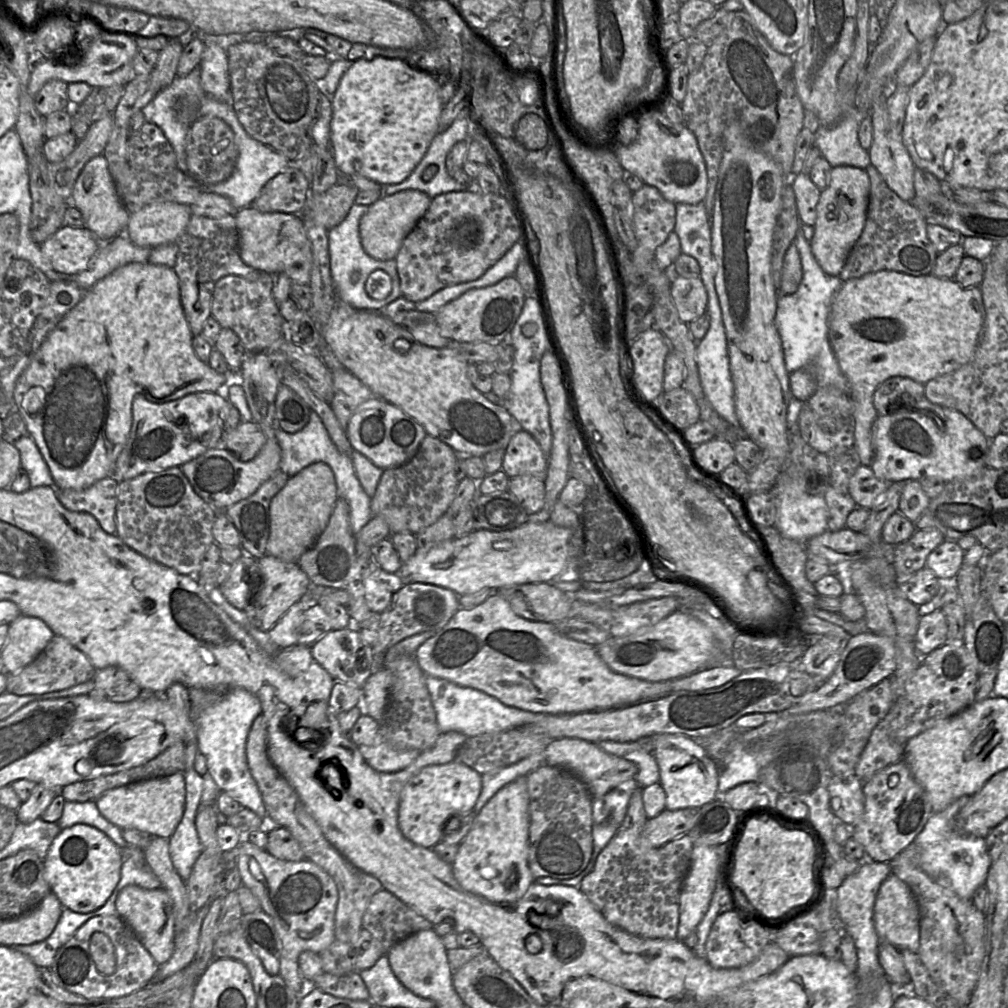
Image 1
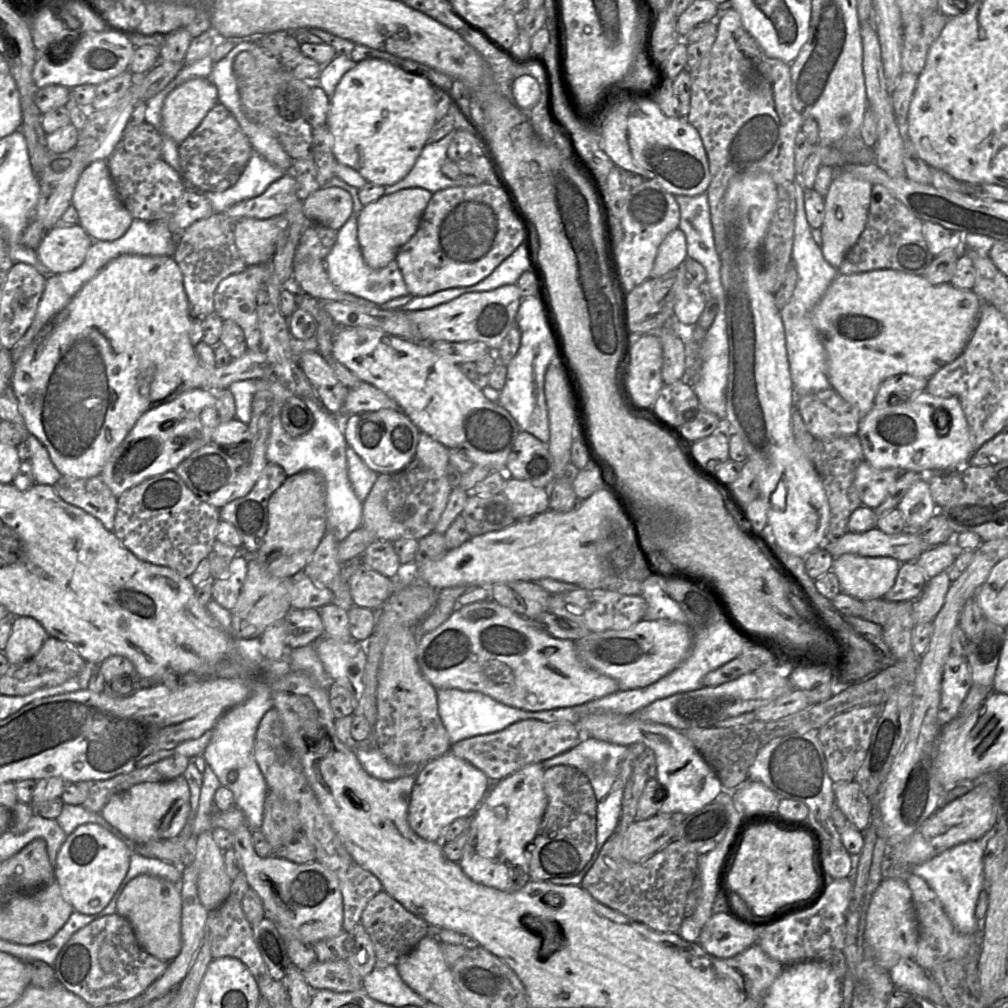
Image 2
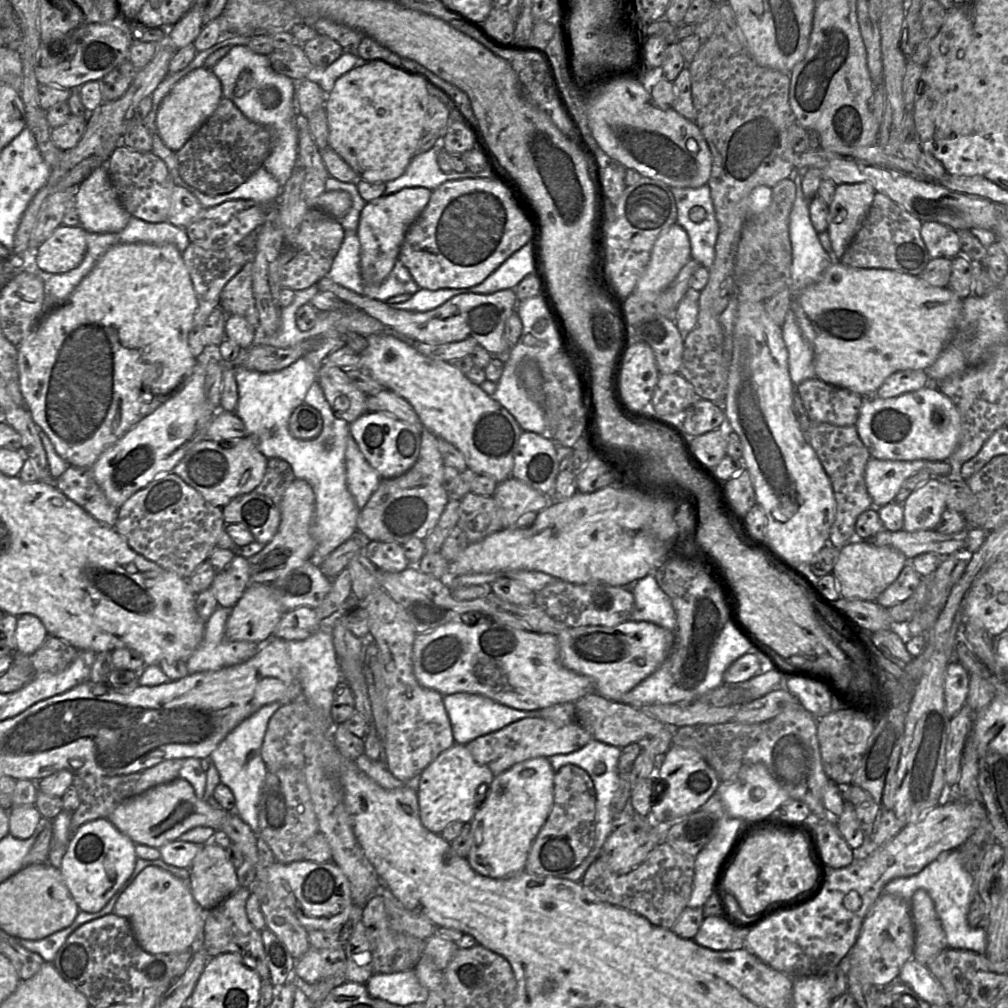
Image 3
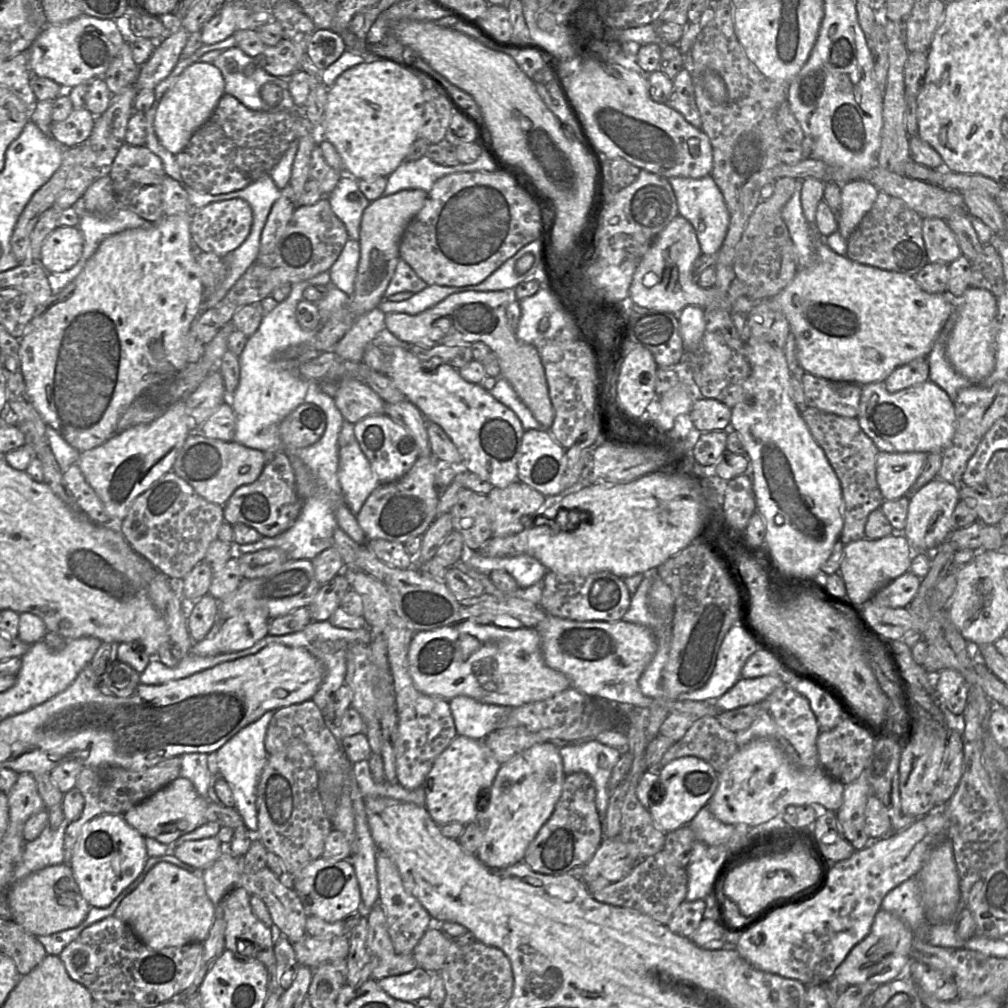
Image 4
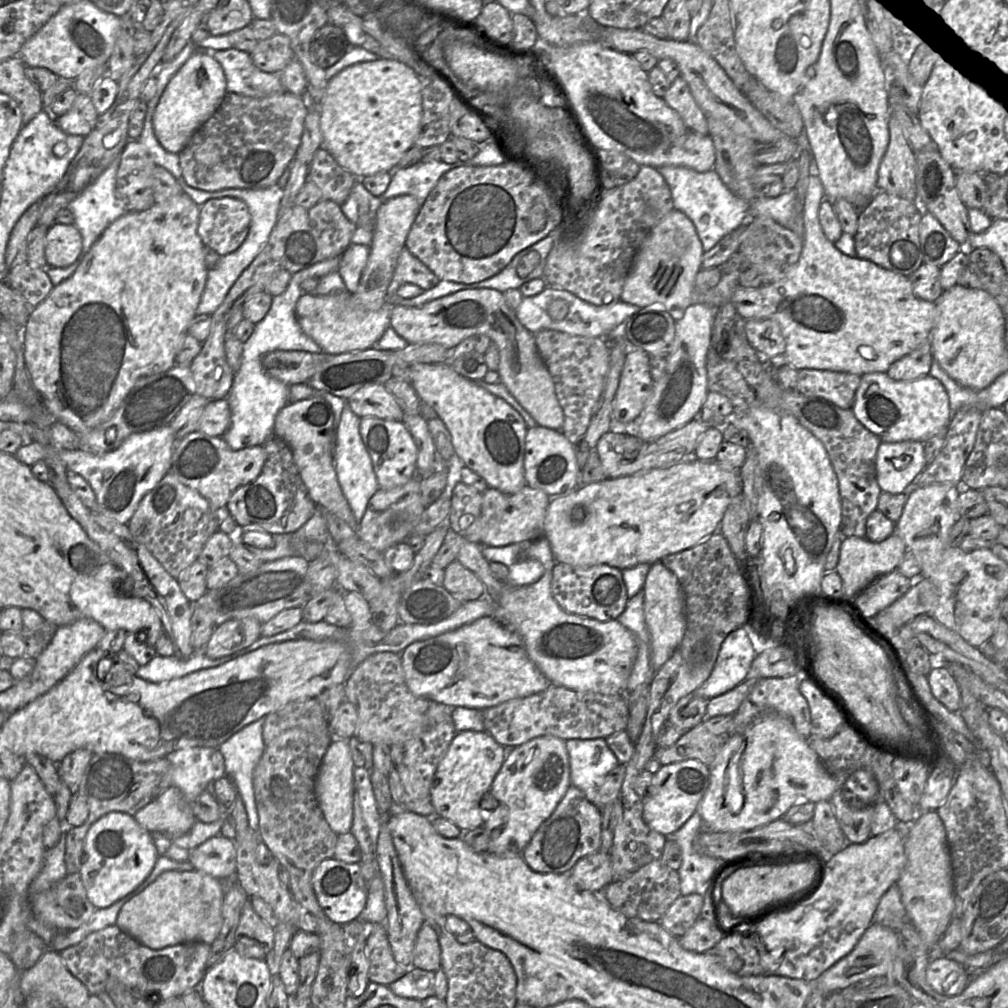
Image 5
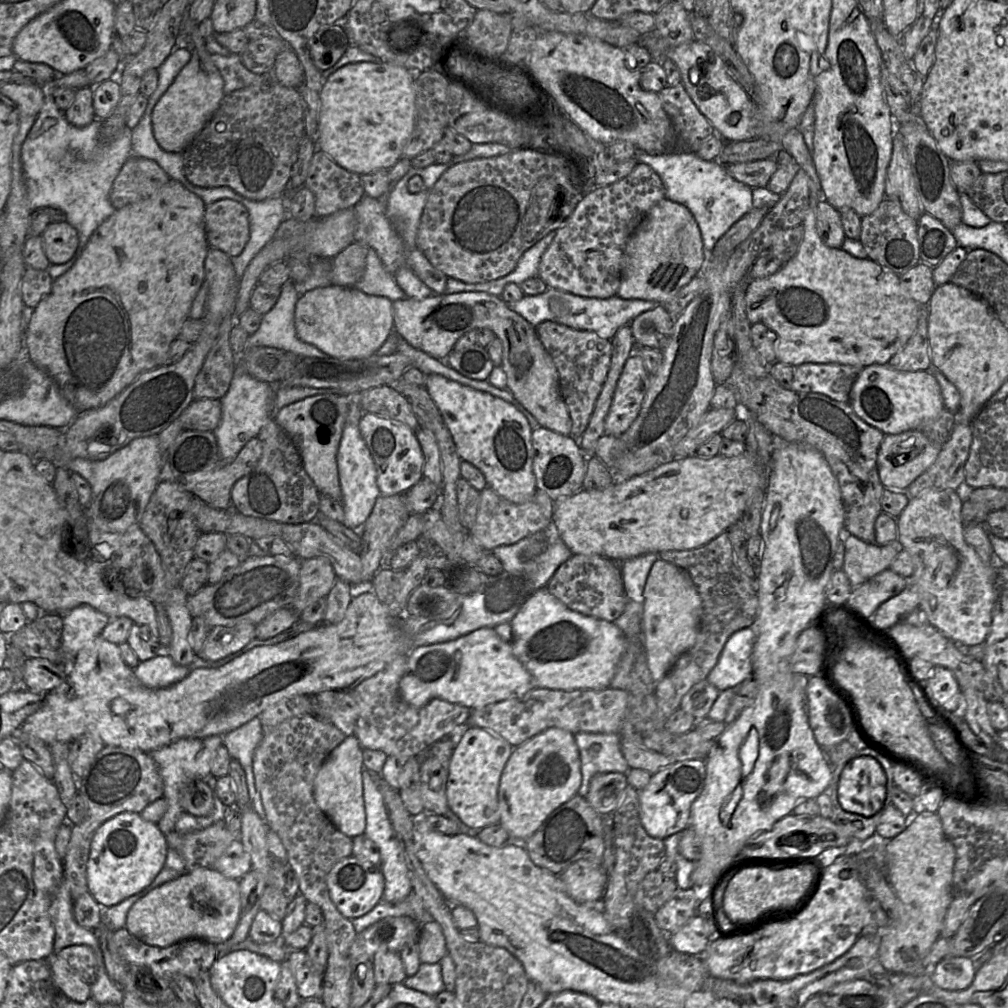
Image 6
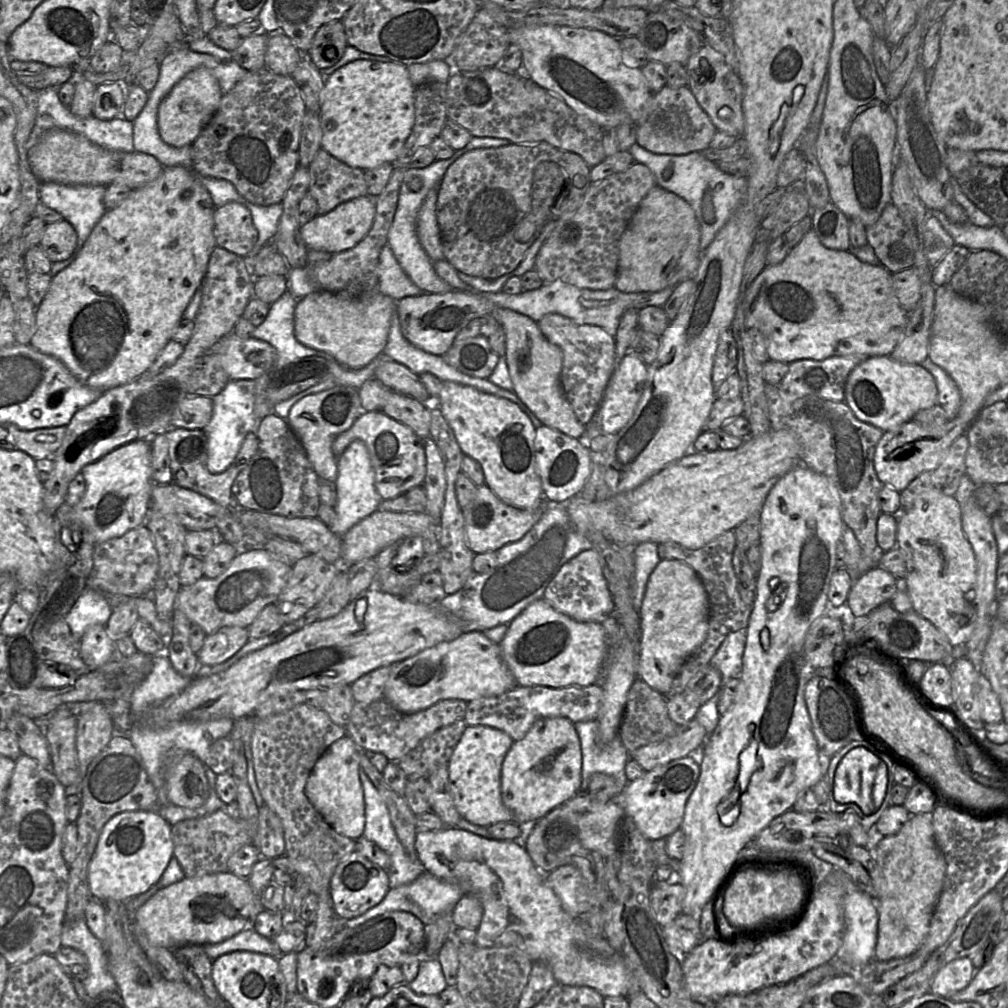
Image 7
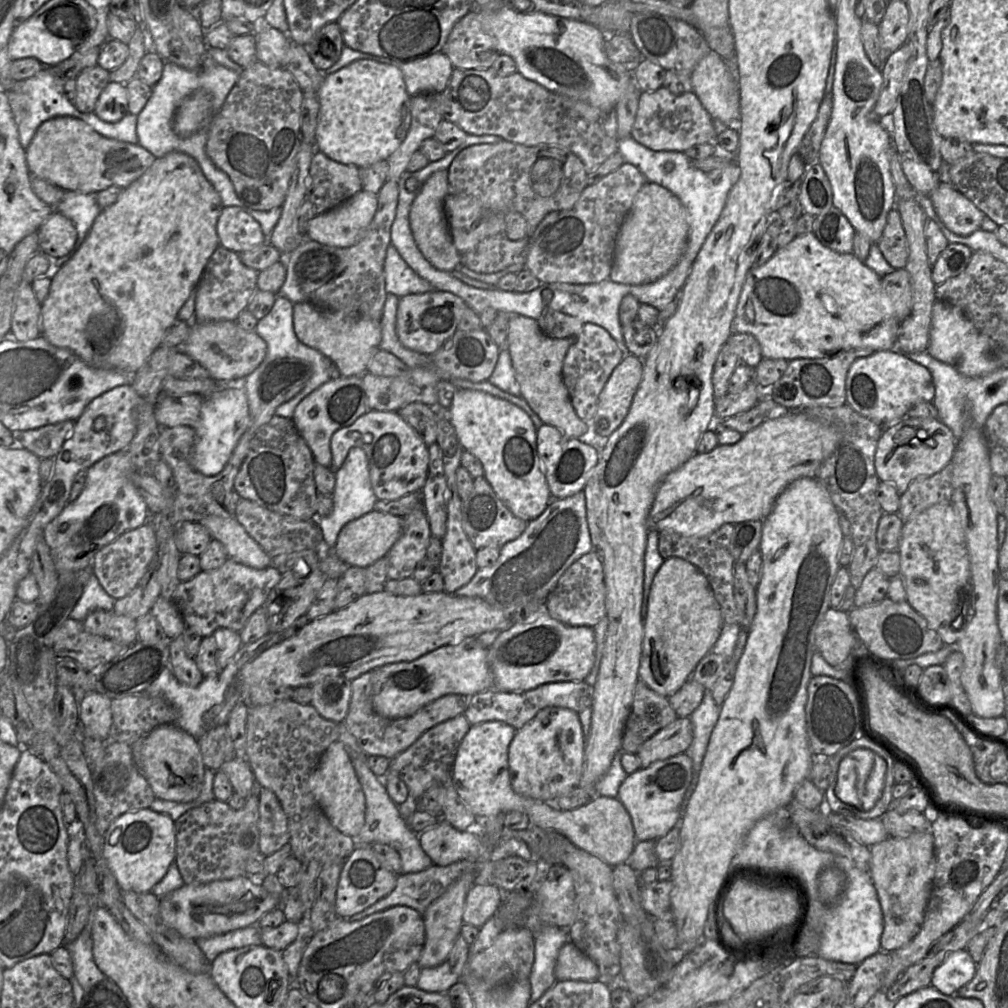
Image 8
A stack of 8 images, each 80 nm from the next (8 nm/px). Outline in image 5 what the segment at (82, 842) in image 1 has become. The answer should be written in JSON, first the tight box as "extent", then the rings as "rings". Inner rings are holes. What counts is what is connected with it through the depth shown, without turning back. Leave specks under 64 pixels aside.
{"extent":[79,812,159,909],"rings":[[[116,812],[103,816],[90,827],[87,833],[83,863],[79,872],[89,901],[96,909],[110,907],[133,892],[150,875],[159,856],[151,833],[142,828],[133,816]]]}

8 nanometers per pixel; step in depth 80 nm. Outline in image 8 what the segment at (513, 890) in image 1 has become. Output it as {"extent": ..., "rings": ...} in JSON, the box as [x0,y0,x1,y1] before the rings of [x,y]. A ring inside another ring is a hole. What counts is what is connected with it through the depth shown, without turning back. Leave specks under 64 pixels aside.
{"extent":[508,707,585,803],"rings":[[[546,707],[516,731],[509,750],[508,764],[512,789],[519,795],[553,803],[559,796],[578,787],[585,753],[585,737],[579,713]]]}

